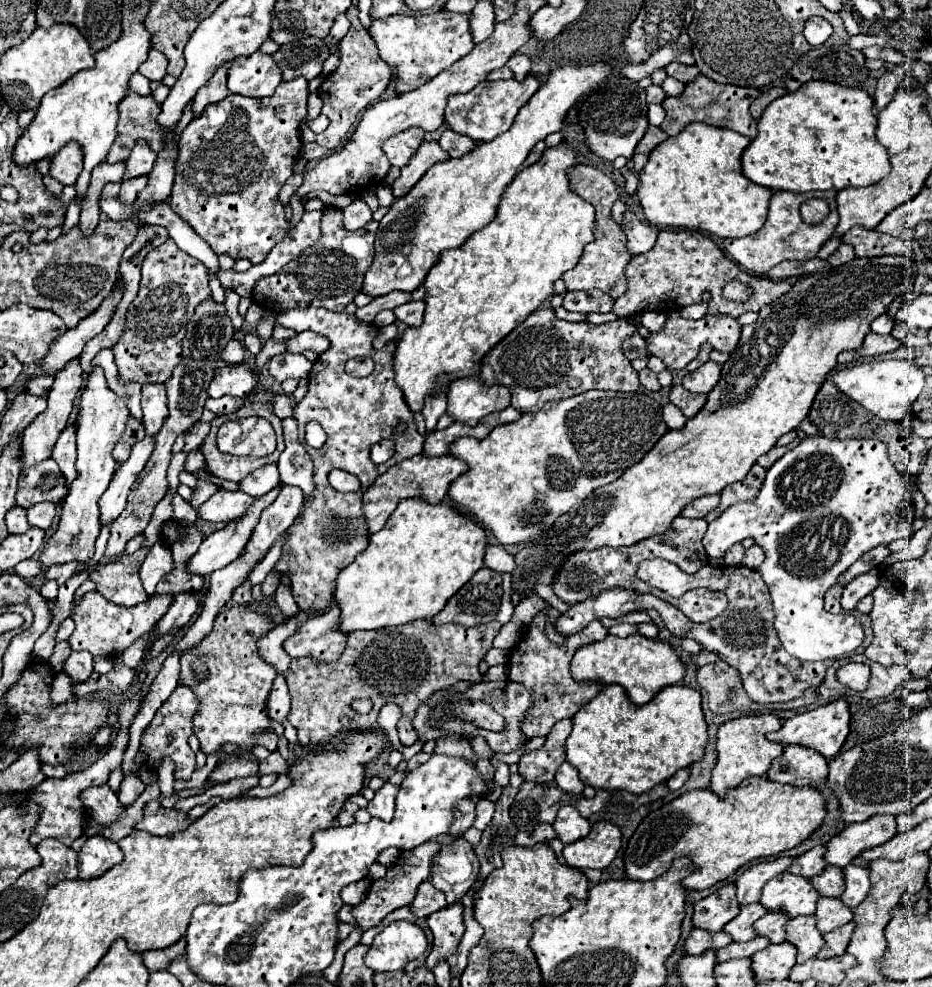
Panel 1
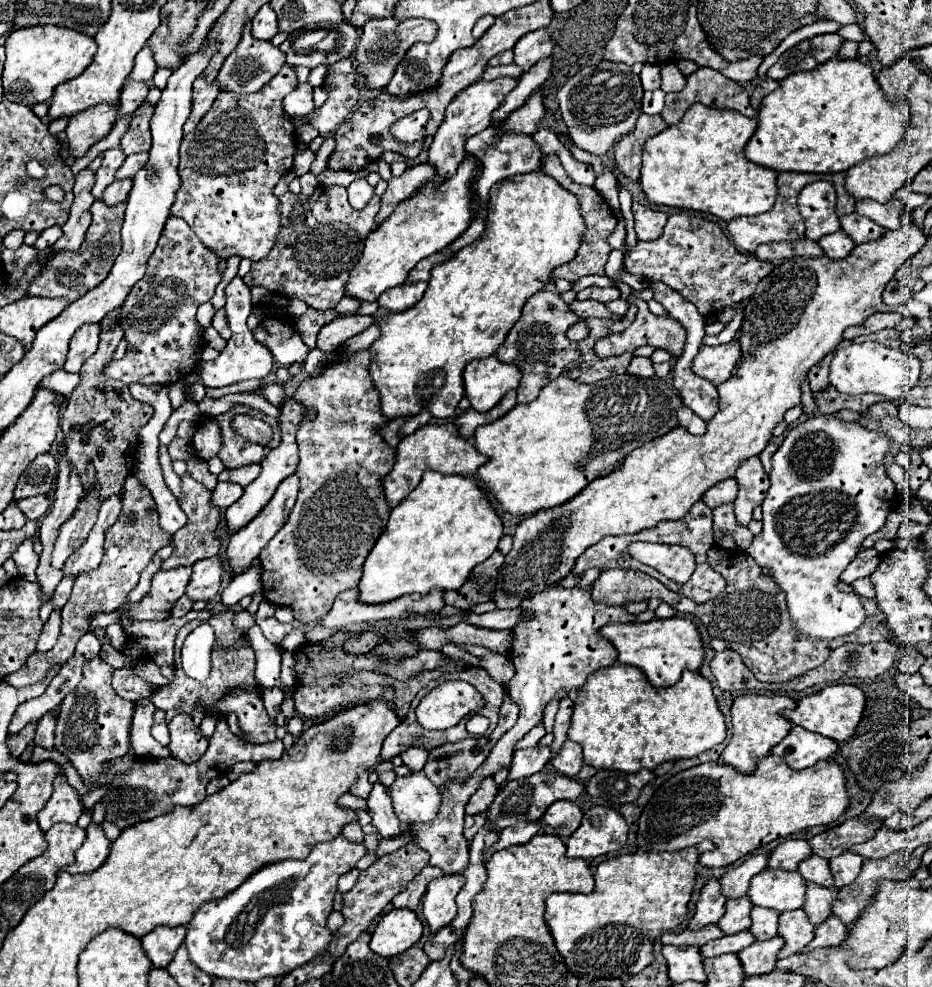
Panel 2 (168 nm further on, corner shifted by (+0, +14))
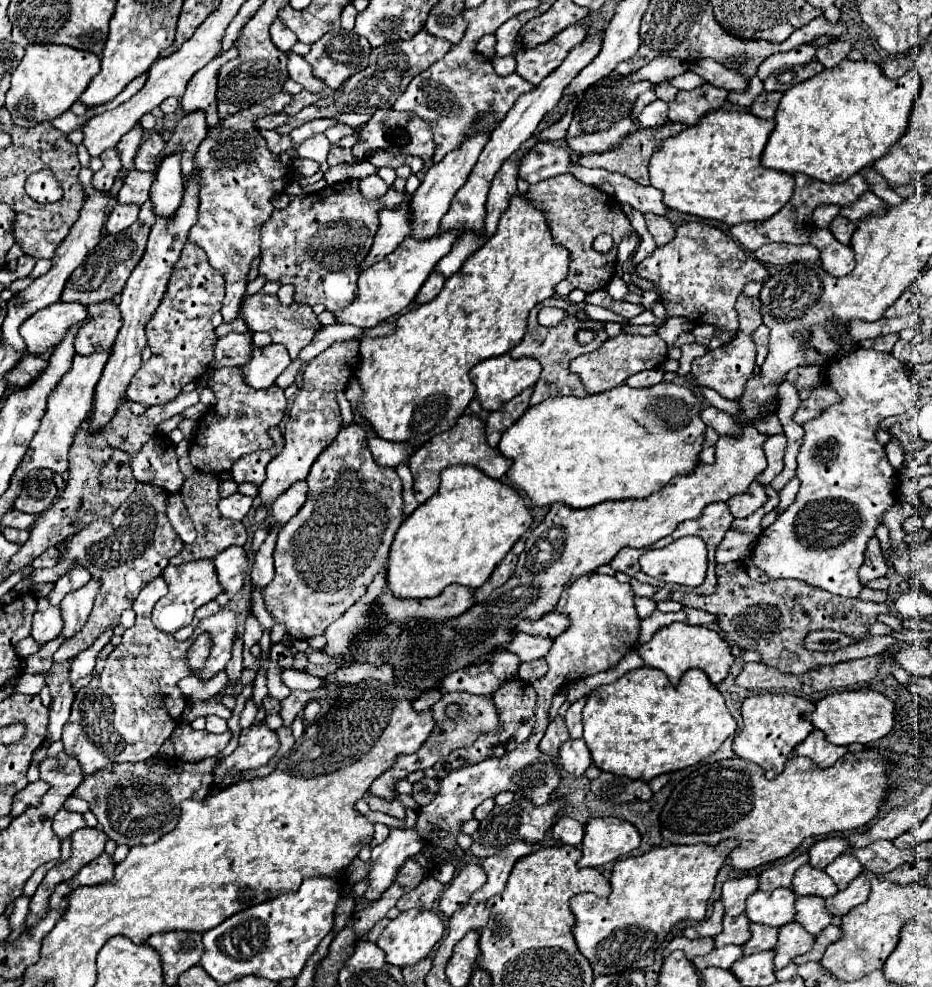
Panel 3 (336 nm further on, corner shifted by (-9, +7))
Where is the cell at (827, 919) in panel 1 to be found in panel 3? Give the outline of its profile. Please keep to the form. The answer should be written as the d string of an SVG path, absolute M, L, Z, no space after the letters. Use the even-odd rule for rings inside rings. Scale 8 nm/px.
M798 897L794 921L800 923L810 935L818 935L824 927L832 923L832 915L824 907L824 899L818 897Z

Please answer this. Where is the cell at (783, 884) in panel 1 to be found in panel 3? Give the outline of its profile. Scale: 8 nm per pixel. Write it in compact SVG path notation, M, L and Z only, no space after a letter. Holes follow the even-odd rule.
M774 889L770 893L756 891L746 899L746 917L752 923L782 927L794 921L794 901L796 895L792 889Z

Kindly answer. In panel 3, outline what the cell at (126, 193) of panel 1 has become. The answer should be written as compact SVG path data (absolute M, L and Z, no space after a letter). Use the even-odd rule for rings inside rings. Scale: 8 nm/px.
M116 205L106 219L106 225L104 225L106 233L114 235L114 233L120 233L126 227L130 227L134 223L134 219L138 219L138 211L140 211L138 205Z

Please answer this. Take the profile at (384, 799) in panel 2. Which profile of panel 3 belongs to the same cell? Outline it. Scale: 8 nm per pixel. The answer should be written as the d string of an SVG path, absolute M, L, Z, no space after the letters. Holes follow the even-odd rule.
M392 829L390 837L372 849L370 863L372 869L366 875L370 887L364 893L366 901L376 901L386 887L392 885L402 863L422 851L422 837L414 829Z

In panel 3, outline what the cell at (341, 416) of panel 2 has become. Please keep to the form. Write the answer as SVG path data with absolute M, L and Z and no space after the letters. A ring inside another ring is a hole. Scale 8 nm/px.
M352 423L350 427L342 427L336 441L326 449L322 451L322 455L314 461L308 477L306 477L306 483L308 483L308 499L306 503L302 505L302 509L280 529L278 533L278 541L276 541L276 549L274 549L274 569L276 569L276 575L274 575L274 581L264 589L264 605L266 605L266 611L274 617L274 623L282 623L286 627L286 633L292 637L292 639L310 639L314 635L324 635L328 625L334 623L338 617L344 615L346 609L350 609L368 589L368 585L372 583L374 575L384 567L386 559L388 559L388 551L390 551L390 545L394 541L394 535L402 523L402 481L400 477L396 475L396 469L388 469L388 467L380 467L374 463L372 455L370 455L370 449L366 445L366 431Z

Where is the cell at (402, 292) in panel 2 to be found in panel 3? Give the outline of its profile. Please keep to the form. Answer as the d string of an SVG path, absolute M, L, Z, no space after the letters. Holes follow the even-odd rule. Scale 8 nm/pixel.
M432 271L432 273L430 273L430 277L426 279L426 283L422 285L420 293L416 295L416 303L418 303L418 305L424 305L424 303L432 301L432 299L434 299L434 297L436 297L436 295L442 291L444 281L446 281L446 277L436 275L436 271Z

